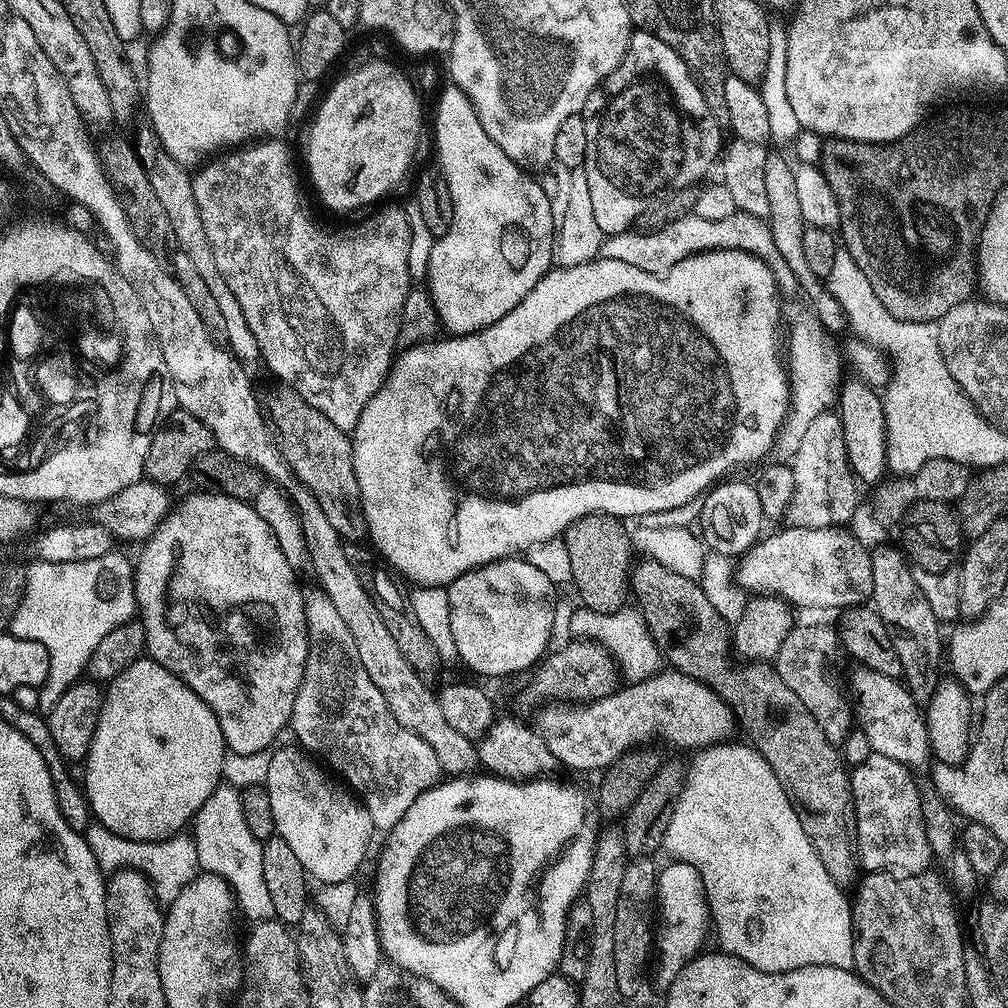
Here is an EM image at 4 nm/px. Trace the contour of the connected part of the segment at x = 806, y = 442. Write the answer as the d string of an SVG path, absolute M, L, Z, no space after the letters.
M835 411L822 413L811 422L799 443L798 452L790 463L794 474L794 496L784 511L783 519L790 528L834 528L847 525L848 519L856 512L856 486L858 480L853 475L850 462L847 460L845 439L843 438L842 422Z

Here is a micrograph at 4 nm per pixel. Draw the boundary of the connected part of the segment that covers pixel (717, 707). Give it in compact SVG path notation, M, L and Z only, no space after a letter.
M661 670L645 680L625 683L617 687L606 698L585 703L583 706L560 706L541 718L538 723L550 754L554 754L559 765L573 768L576 772L596 772L610 767L619 756L645 746L651 739L665 737L680 749L711 749L713 745L725 743L728 736L738 728L738 717L731 705L719 696L714 689L675 670Z

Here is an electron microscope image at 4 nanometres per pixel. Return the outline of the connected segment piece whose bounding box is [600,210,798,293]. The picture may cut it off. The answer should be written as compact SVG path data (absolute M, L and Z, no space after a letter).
M739 210L730 214L730 218L721 218L719 222L710 222L706 218L689 214L653 232L629 230L605 236L604 245L600 247L600 256L605 260L627 262L630 266L638 266L638 270L646 270L646 274L664 276L675 264L691 256L697 256L700 252L726 251L745 252L756 256L772 272L777 289L781 293L797 291L794 274L774 246L774 238L771 237L767 219Z

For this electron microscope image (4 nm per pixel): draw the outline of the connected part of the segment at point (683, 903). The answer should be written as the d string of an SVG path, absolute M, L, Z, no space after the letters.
M668 862L665 868L663 865L656 877L656 899L658 931L654 936L654 948L657 953L660 951L660 961L656 964L656 984L660 990L666 990L677 974L695 956L705 951L704 939L710 936L710 913L704 883L692 864Z

